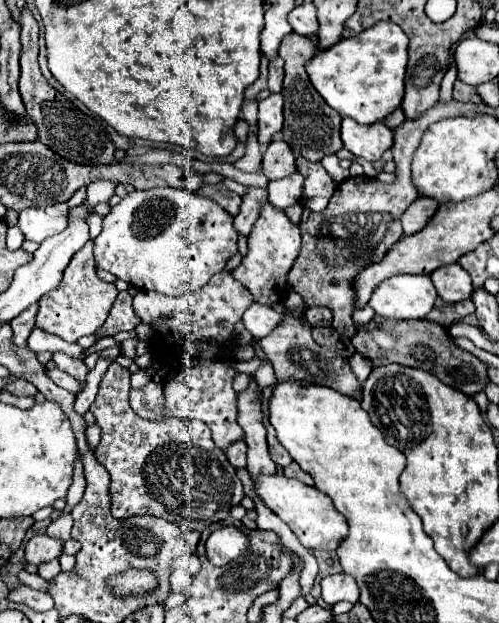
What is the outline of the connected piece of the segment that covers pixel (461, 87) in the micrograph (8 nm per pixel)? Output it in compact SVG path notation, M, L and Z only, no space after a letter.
M459 79L455 81L453 99L457 99L457 101L473 101L473 103L481 103L481 97L477 95L477 91L475 91L471 85L465 85L465 83L461 83Z

